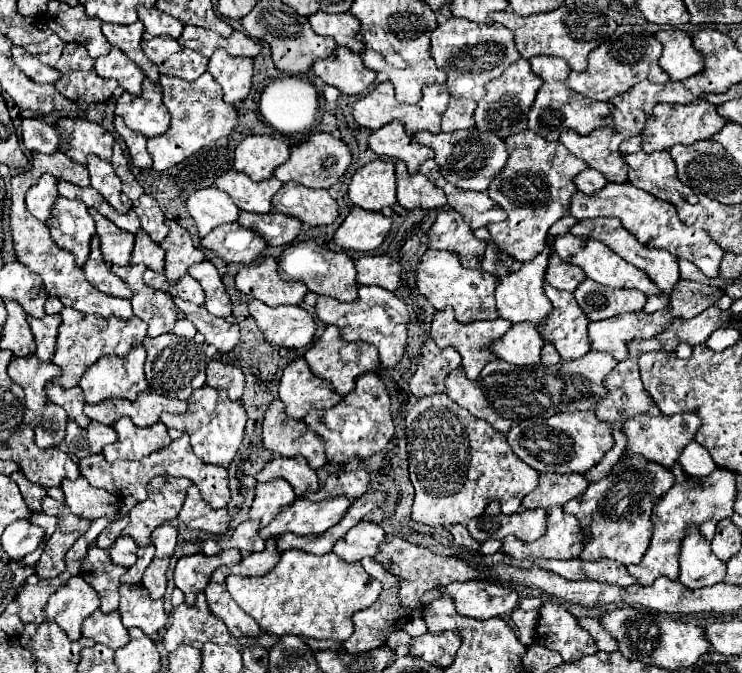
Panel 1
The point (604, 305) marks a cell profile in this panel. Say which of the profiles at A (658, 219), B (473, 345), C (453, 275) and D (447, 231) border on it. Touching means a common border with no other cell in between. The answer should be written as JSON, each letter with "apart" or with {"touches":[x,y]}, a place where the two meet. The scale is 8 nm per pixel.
{"A":"apart","B":"apart","C":"apart","D":"apart"}

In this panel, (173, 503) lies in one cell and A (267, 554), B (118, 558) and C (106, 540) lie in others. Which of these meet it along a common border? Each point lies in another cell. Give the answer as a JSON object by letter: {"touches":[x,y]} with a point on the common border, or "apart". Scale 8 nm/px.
{"A":"apart","B":{"touches":[132,538]},"C":{"touches":[126,525]}}

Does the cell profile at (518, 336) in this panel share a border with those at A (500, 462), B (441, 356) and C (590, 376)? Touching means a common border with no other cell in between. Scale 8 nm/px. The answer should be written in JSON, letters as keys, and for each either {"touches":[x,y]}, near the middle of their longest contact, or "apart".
{"A":"apart","B":"apart","C":{"touches":[515,364]}}

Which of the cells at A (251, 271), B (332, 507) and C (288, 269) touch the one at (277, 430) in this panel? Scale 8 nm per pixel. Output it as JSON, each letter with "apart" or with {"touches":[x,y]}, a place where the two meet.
{"A":"apart","B":"apart","C":"apart"}

